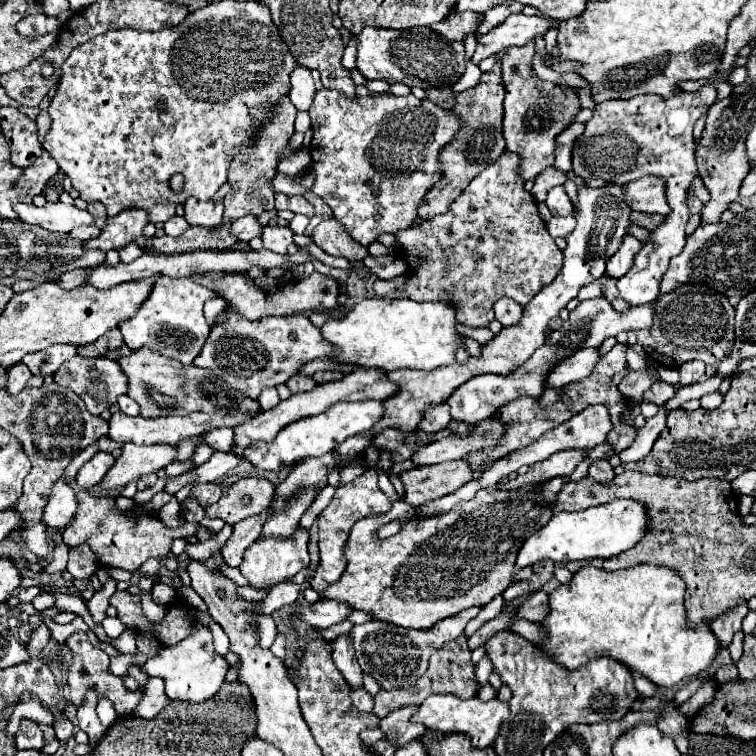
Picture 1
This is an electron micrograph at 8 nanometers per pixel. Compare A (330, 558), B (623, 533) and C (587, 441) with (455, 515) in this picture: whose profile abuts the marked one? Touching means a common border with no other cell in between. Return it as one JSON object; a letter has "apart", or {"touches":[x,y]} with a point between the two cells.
{"A":{"touches":[348,539]},"B":{"touches":[526,539]},"C":{"touches":[455,504]}}

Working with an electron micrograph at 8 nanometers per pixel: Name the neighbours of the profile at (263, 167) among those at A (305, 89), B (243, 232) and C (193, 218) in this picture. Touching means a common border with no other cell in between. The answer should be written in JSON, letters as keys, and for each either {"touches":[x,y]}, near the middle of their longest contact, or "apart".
{"A":{"touches":[292,102]},"B":{"touches":[243,216]},"C":{"touches":[223,210]}}

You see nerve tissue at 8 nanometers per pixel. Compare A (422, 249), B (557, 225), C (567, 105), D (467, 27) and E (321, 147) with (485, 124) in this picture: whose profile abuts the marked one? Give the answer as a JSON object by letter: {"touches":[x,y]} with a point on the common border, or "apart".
{"A":{"touches":[464,189]},"B":"apart","C":{"touches":[502,105]},"D":"apart","E":{"touches":[441,160]}}

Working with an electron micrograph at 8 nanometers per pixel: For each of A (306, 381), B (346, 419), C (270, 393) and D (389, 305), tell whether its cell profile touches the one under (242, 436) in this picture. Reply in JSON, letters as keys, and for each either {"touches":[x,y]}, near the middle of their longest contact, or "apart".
{"A":{"touches":[305,391]},"B":{"touches":[308,416]},"C":{"touches":[272,407]},"D":{"touches":[374,368]}}

